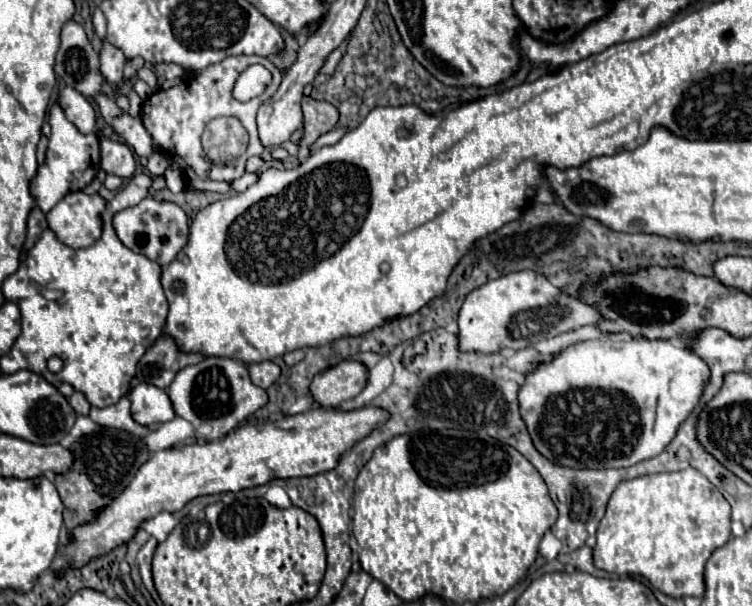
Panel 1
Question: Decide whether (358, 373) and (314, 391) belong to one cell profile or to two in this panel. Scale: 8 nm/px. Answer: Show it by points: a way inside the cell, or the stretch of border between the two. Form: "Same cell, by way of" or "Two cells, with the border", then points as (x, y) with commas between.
Same cell, by way of (340, 367)

